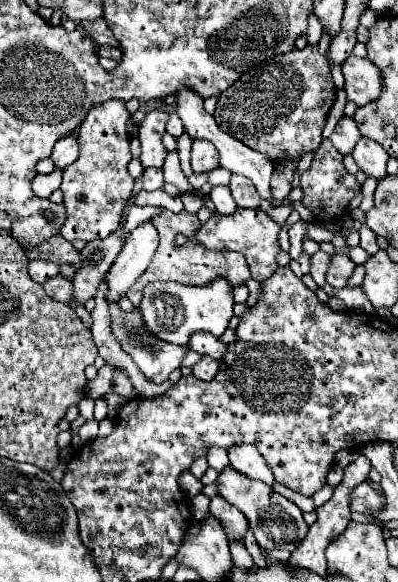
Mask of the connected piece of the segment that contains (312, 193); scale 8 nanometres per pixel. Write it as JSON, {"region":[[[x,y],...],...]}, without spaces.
{"region":[[[322,140],[322,144],[316,150],[312,166],[302,172],[300,186],[302,186],[302,192],[304,192],[302,204],[312,212],[314,222],[320,222],[320,224],[338,224],[338,226],[346,218],[348,206],[350,206],[352,198],[362,192],[356,176],[346,172],[344,164],[342,164],[342,156],[334,150],[334,146],[328,140]]]}

